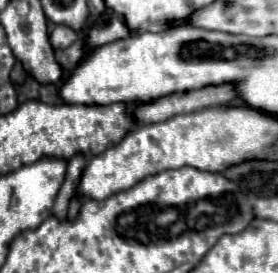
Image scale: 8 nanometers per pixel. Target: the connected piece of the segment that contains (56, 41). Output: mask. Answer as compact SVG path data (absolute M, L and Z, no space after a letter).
M57 25L57 27L53 29L53 33L49 35L49 41L51 41L53 49L65 49L65 47L69 47L71 43L75 43L77 39L79 39L79 33L73 31L73 29L67 27L67 25Z

